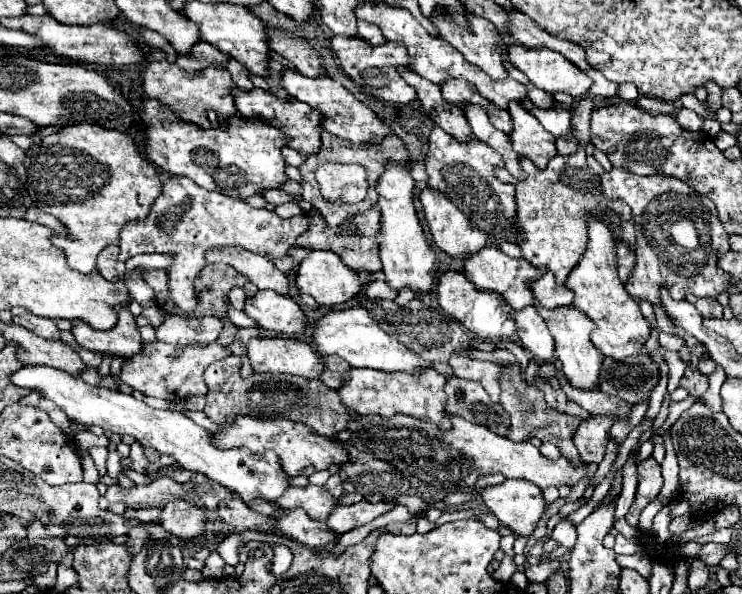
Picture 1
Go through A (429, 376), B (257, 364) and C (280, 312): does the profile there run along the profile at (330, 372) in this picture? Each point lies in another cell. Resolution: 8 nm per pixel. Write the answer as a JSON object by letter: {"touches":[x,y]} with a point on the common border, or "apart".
{"A":{"touches":[346,379]},"B":{"touches":[322,369]},"C":"apart"}

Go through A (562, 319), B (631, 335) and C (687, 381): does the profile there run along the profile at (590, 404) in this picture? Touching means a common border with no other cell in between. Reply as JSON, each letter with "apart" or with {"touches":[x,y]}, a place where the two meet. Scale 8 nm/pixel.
{"A":{"touches":[574,384]},"B":"apart","C":"apart"}

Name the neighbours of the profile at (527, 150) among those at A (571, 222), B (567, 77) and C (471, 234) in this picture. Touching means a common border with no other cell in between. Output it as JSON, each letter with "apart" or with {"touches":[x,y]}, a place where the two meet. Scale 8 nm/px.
{"A":{"touches":[547,163]},"B":"apart","C":"apart"}

